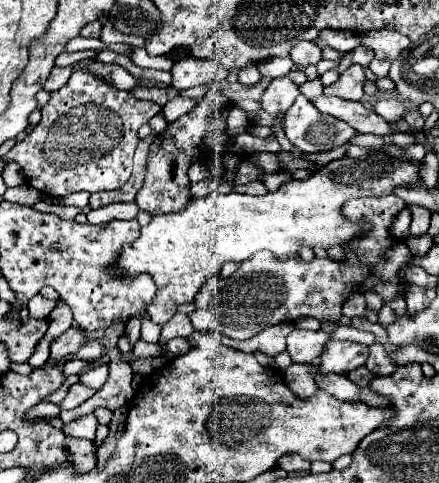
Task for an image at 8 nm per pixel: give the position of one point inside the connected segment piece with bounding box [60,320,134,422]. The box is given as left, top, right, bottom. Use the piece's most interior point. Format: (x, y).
(116, 393)

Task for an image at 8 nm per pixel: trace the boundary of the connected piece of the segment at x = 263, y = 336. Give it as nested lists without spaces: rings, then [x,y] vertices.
[[[278,324],[274,328],[268,328],[264,332],[260,332],[258,336],[246,340],[246,342],[236,342],[236,340],[230,340],[230,338],[224,338],[220,336],[220,342],[224,346],[230,346],[230,348],[236,348],[240,352],[246,352],[246,354],[254,354],[254,352],[264,352],[268,356],[276,356],[278,350],[284,350],[286,348],[286,336],[294,330],[294,324]]]

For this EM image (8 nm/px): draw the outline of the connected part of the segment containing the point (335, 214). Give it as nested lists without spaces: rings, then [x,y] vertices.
[[[344,156],[326,164],[308,180],[290,180],[266,196],[212,192],[202,198],[192,198],[180,212],[152,216],[150,224],[142,228],[140,238],[134,240],[134,244],[122,246],[122,252],[114,262],[114,272],[126,278],[148,274],[156,284],[156,294],[152,302],[146,304],[146,314],[154,322],[166,324],[180,304],[194,300],[202,284],[216,276],[224,262],[244,262],[258,250],[270,250],[278,258],[284,258],[296,254],[300,246],[344,246],[368,228],[366,222],[346,222],[340,214],[340,208],[348,198],[388,196],[394,192],[394,186],[416,184],[418,178],[418,170],[400,158]]]

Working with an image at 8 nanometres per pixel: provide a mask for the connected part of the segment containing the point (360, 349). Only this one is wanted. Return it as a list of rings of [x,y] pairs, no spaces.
[[[330,340],[326,352],[322,354],[322,364],[320,370],[322,372],[336,372],[336,374],[344,374],[348,370],[358,368],[360,364],[366,364],[370,354],[370,348],[366,344],[360,342],[338,342],[338,340]]]

